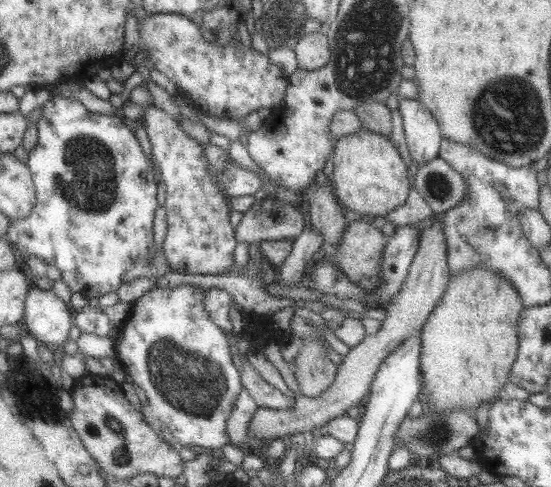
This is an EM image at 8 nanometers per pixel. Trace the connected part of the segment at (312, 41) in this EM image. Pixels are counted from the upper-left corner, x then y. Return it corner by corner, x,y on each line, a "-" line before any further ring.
320,32
306,34
293,45
298,68
305,70
320,69
329,58
327,37

